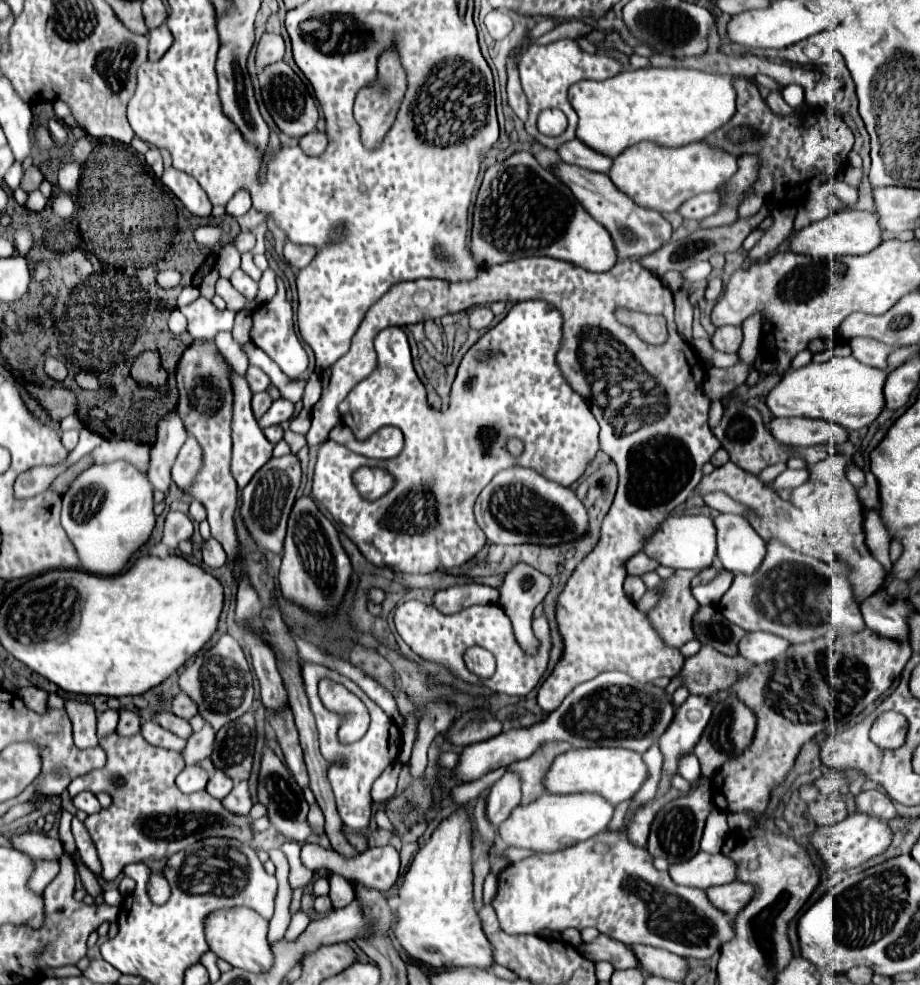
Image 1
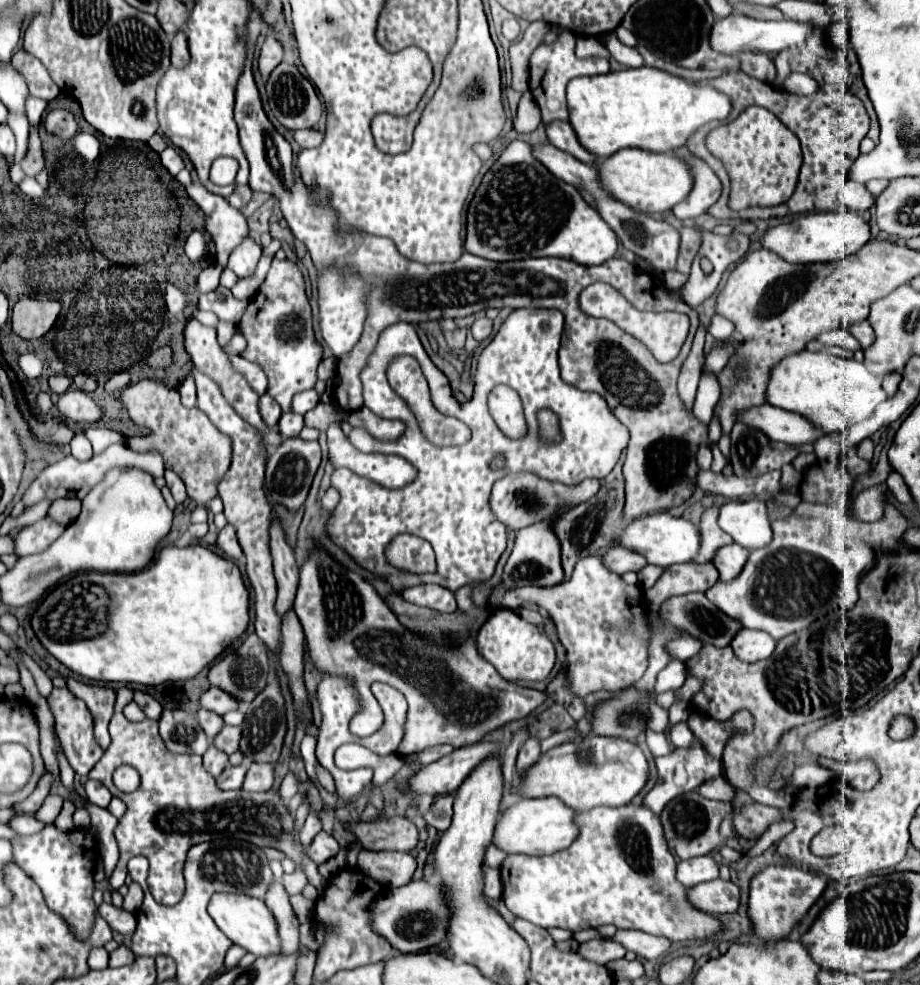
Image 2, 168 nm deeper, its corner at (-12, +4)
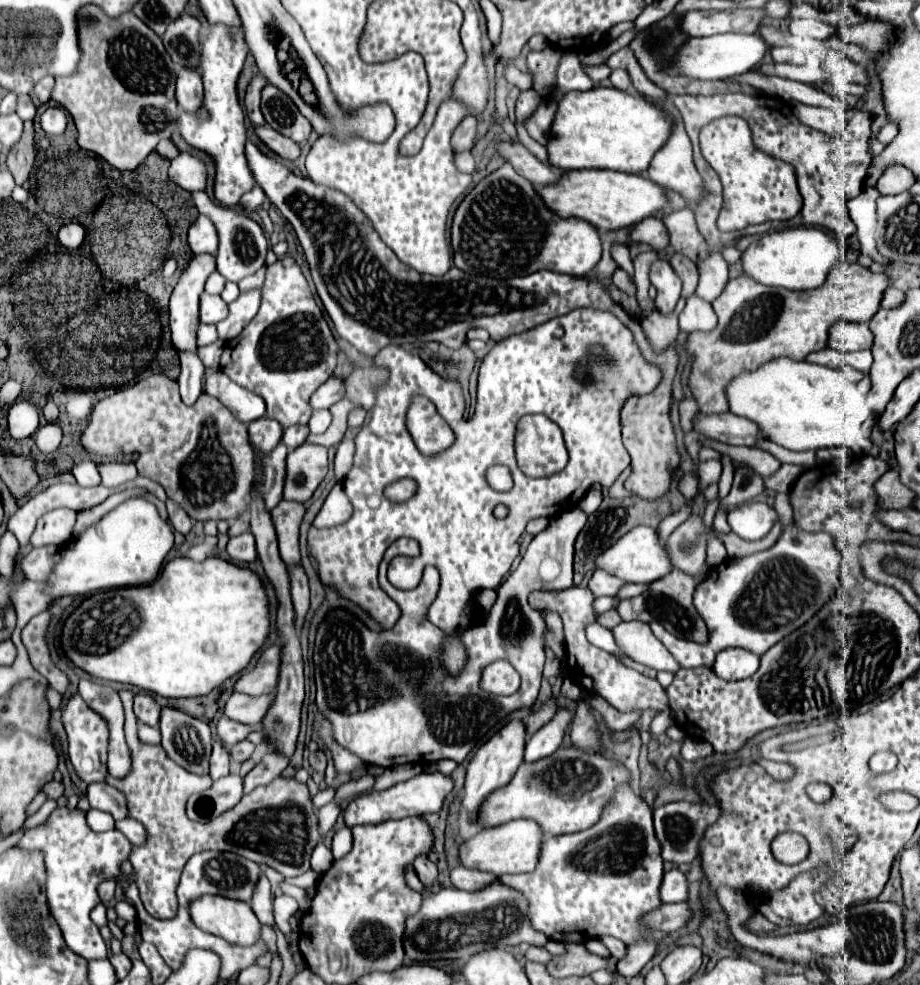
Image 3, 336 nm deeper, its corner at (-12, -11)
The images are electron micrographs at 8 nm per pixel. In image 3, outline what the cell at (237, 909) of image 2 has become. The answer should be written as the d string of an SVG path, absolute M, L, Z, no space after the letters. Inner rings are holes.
M204 894L190 904L192 922L210 934L222 936L232 944L248 946L260 938L260 922L248 902Z

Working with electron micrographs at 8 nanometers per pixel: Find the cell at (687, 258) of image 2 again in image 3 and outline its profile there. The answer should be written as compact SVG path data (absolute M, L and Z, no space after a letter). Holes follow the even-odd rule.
M674 254L670 258L670 266L674 268L674 272L682 280L682 296L688 298L696 290L696 284L698 284L698 268L696 268L696 264L692 260L688 260L686 256Z

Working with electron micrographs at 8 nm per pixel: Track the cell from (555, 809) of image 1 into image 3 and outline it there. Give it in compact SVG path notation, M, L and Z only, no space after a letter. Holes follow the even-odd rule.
M512 820L502 826L484 828L470 840L462 842L458 848L458 860L466 868L490 872L496 878L504 874L520 874L520 872L532 872L536 866L536 860L540 856L540 844L542 844L542 832L538 824L530 820Z

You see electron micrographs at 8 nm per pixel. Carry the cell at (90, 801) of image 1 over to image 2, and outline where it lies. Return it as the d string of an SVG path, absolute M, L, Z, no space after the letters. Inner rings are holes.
M88 779L88 783L86 783L86 795L88 795L88 801L98 805L98 807L108 807L108 803L112 799L110 791L104 785L100 785L98 781L92 781L92 779Z

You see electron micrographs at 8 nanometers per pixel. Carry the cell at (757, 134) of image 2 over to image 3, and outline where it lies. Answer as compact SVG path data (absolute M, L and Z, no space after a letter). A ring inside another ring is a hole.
M724 116L702 126L700 148L724 186L724 204L716 222L722 232L742 230L768 220L790 220L800 212L802 196L792 166L786 162L770 162L770 158L754 146L752 132L744 120Z

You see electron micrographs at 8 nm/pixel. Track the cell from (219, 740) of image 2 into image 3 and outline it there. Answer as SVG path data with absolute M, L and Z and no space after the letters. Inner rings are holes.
M248 740L238 742L238 744L234 744L234 746L230 748L230 756L232 756L232 760L238 762L238 764L242 764L244 760L248 760L248 758L252 756L252 752L254 752L254 744L248 742Z

